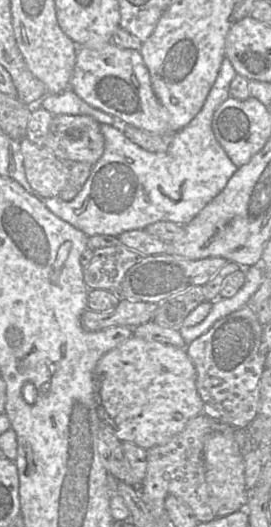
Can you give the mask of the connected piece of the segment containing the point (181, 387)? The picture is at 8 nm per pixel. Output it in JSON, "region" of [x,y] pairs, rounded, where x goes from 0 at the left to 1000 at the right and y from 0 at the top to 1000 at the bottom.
{"region":[[[487,636],[384,672],[343,706],[373,814],[535,854],[613,843],[701,795],[749,784],[723,717],[723,700],[686,662]]]}

